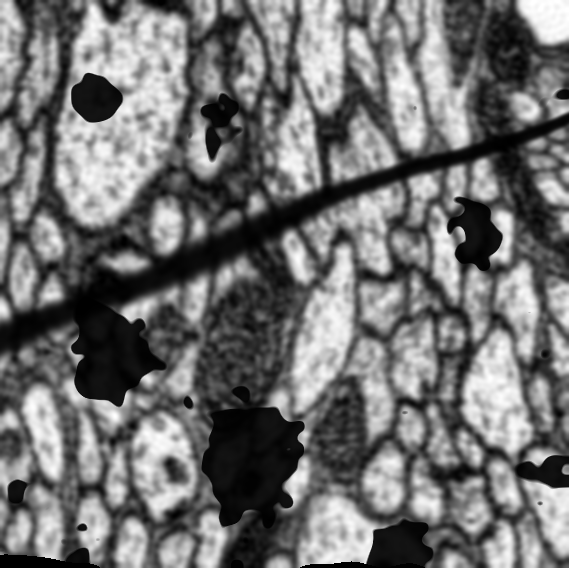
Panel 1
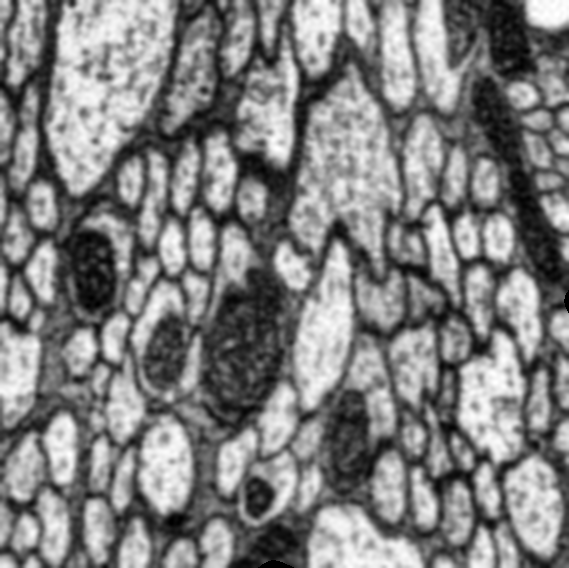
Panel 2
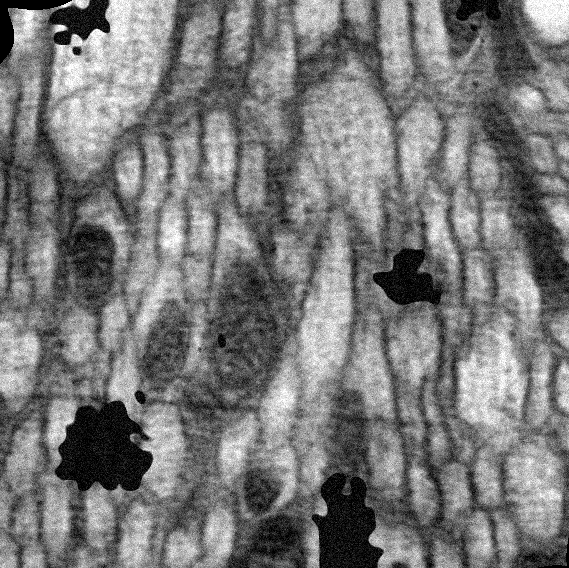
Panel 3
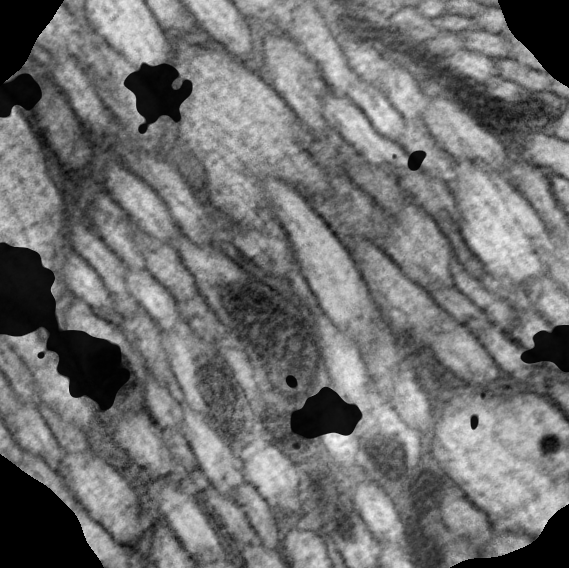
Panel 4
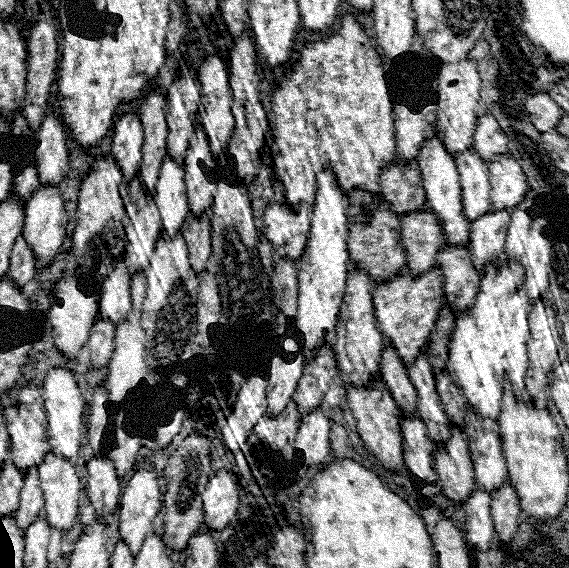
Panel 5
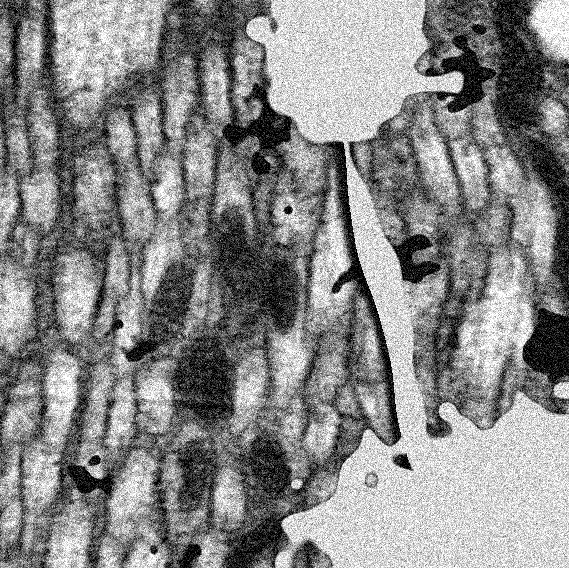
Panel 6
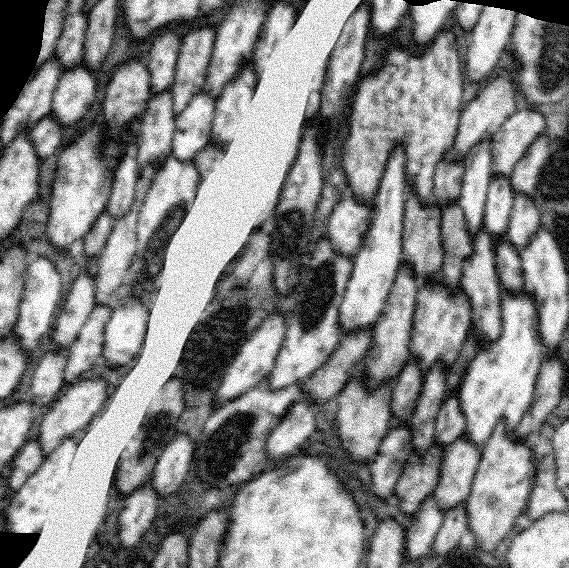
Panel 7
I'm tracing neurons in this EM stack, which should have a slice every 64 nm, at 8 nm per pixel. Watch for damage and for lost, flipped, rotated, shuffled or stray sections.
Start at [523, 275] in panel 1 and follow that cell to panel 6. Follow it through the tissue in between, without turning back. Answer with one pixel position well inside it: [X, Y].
[535, 224]

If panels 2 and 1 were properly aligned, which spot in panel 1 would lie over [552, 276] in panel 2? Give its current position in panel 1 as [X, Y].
[551, 252]

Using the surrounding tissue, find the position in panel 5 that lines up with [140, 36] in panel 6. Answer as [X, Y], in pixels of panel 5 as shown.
[145, 26]

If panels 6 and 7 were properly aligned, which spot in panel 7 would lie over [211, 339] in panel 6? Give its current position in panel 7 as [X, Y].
[232, 322]

